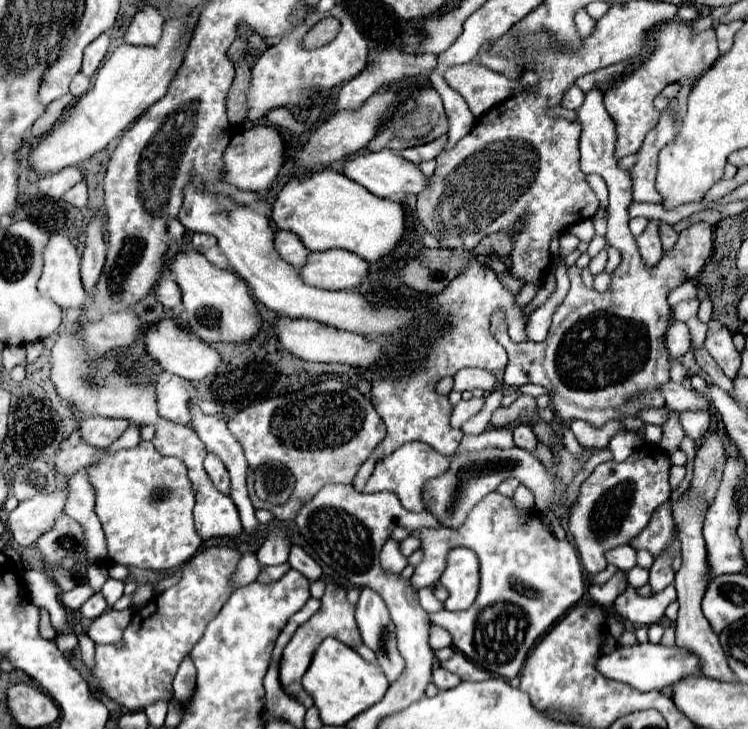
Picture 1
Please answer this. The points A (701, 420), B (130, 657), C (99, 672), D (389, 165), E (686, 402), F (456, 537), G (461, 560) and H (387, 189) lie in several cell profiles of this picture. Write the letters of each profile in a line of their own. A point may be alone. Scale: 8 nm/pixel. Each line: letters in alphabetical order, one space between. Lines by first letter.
A
B C
D H
E
F
G

